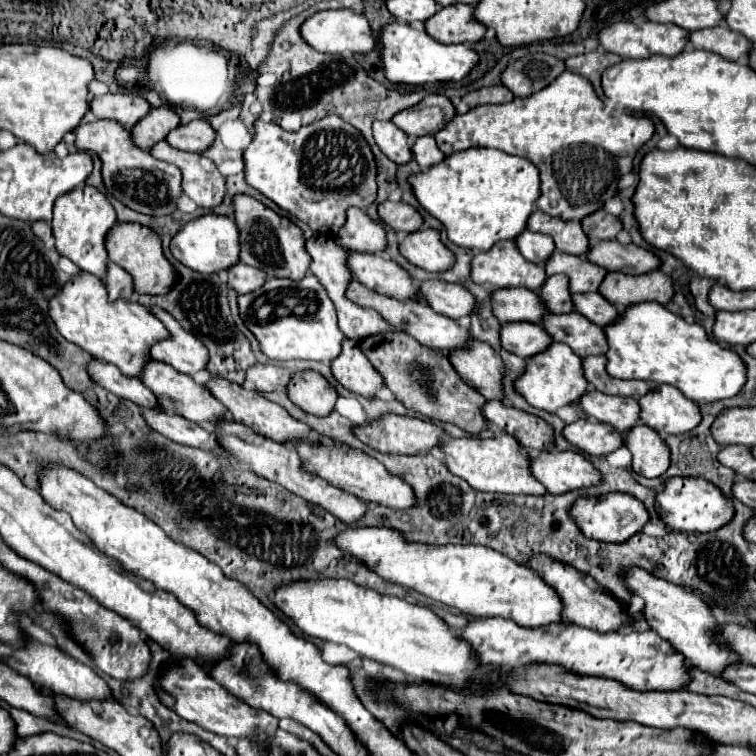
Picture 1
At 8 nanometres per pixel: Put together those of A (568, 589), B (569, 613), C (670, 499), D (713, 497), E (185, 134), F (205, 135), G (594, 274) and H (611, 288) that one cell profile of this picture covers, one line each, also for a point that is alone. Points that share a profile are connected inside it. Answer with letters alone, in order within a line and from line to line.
A B
C D
E F
G
H

